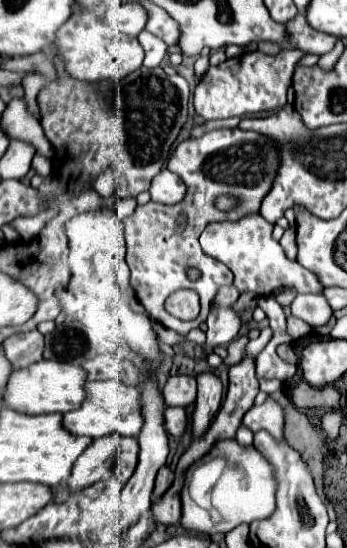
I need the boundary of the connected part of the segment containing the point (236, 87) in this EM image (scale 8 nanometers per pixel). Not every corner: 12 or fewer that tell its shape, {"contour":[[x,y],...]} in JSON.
{"contour":[[302,51],[244,53],[194,89],[206,121],[280,109]]}

